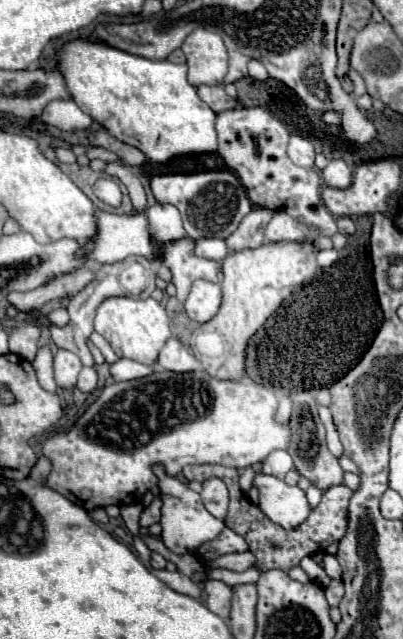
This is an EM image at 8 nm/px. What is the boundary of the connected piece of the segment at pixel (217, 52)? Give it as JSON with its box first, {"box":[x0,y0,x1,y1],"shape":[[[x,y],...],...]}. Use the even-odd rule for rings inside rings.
{"box":[181,28,229,86],"shape":[[[197,28],[197,32],[191,32],[185,38],[181,50],[185,52],[189,66],[189,82],[193,86],[221,84],[223,76],[227,74],[229,62],[229,54],[221,36],[205,28]]]}

